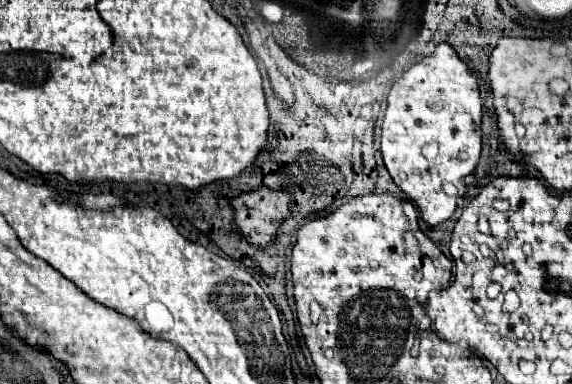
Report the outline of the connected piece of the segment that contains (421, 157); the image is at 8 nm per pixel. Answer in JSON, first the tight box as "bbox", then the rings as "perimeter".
{"bbox":[382,44,480,226],"perimeter":[[[440,44],[434,54],[404,72],[388,94],[382,158],[396,186],[414,202],[428,226],[448,220],[456,200],[466,192],[462,178],[474,172],[480,156],[480,118],[478,82],[448,44]]]}

